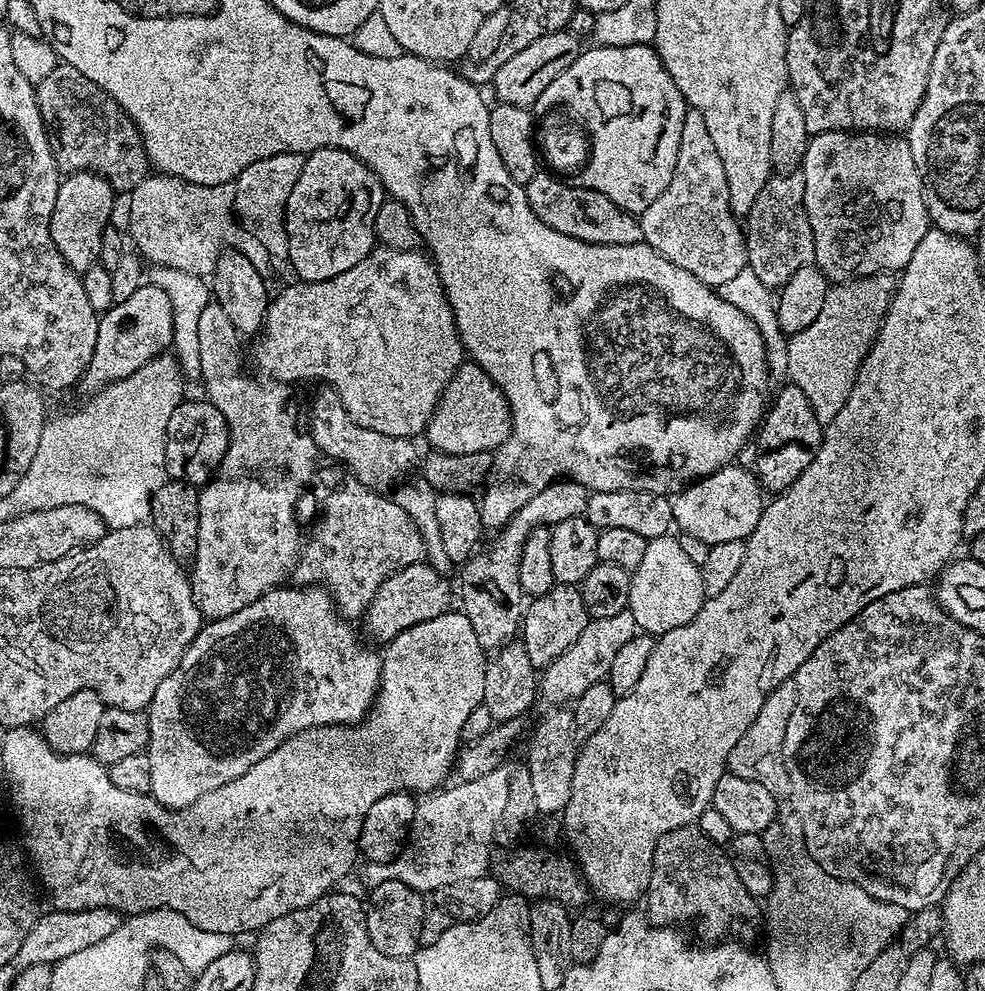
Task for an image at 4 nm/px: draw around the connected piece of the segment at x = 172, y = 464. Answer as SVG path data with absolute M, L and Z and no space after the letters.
M206 398L199 399L185 399L174 410L174 414L170 414L170 426L166 426L166 466L171 479L203 486L216 475L216 468L228 449L228 423L226 418L222 418L222 410L218 410L218 406L214 406Z

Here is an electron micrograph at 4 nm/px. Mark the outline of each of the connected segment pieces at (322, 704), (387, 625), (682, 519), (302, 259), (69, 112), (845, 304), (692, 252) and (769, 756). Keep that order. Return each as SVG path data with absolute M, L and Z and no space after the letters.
M281 586L272 588L262 598L250 602L250 606L242 606L234 614L226 618L207 621L200 633L190 642L186 654L182 654L180 664L162 682L158 682L158 690L154 690L154 698L148 703L146 715L150 726L150 738L146 754L150 758L150 795L164 808L179 810L189 808L202 794L210 790L218 790L218 786L226 786L226 782L234 782L234 778L242 778L254 766L254 762L262 762L266 754L274 754L286 738L294 738L302 730L310 730L314 726L327 724L359 724L368 714L368 709L376 700L376 692L380 689L380 670L382 656L375 652L356 632L349 621L343 619L336 610L336 601L320 586Z
M427 562L406 566L390 574L390 578L386 578L382 586L378 586L378 592L374 594L374 598L364 612L363 635L369 641L387 642L402 634L402 630L410 630L410 626L418 626L418 622L430 622L446 614L454 604L454 588L453 585L452 588L448 585L448 579L445 573L434 570Z
M737 466L719 468L714 474L703 476L675 493L672 501L672 522L681 533L694 535L709 546L718 542L747 541L758 526L758 518L766 503L755 471Z
M319 148L317 152L307 153L302 166L302 174L298 174L298 182L294 182L294 190L290 190L290 198L286 198L286 210L284 211L286 234L288 235L288 255L286 260L287 263L292 263L293 270L298 274L297 277L300 280L322 282L334 278L334 274L342 274L344 271L350 270L350 266L358 266L358 262L362 262L362 258L366 258L366 254L370 254L373 248L377 247L378 241L374 230L374 218L378 218L378 210L385 198L386 193L382 182L357 156L352 156L349 152L343 152L337 148Z
M60 62L35 85L36 101L48 130L54 162L61 173L94 172L106 178L118 194L133 192L150 174L142 134L122 106L102 86L90 82L82 70Z
M861 278L837 283L828 289L826 302L822 302L822 314L818 314L806 330L787 341L787 379L806 394L810 410L814 410L814 418L818 418L821 426L830 423L838 410L842 410L856 382L856 372L884 320L893 288L893 281L888 278Z
M689 108L686 118L682 118L682 142L678 142L678 162L674 166L670 186L666 186L666 190L662 190L662 194L658 194L658 198L654 198L654 202L650 202L650 206L646 206L646 210L639 213L638 219L644 235L643 243L649 244L654 250L658 250L658 254L662 254L662 258L674 262L674 266L682 266L682 270L694 274L694 278L698 278L703 284L707 284L709 288L723 289L723 284L728 284L731 280L738 279L740 271L745 271L748 268L746 232L741 221L730 210L730 190L726 186L726 170L722 166L722 158L718 158L718 150L714 150L714 141L710 139L710 130L706 130L706 121L702 119L702 114L698 114L698 110Z
M795 679L784 680L762 702L762 710L758 710L758 718L750 722L750 727L742 738L730 750L728 755L728 771L738 778L747 778L749 782L758 782L766 786L770 794L777 798L788 796L790 790L790 774L786 774L786 762L782 754L782 742L786 742L786 726L790 722L790 714L794 714L794 702L798 702L798 690Z

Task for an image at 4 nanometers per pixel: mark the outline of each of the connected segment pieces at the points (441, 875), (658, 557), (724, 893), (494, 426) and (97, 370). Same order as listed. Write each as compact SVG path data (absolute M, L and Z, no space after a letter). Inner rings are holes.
M508 768L490 770L490 774L486 774L486 778L460 780L453 788L447 788L437 790L417 803L412 831L408 833L408 843L392 863L365 863L363 865L366 885L373 886L387 880L398 879L418 892L431 894L442 886L450 886L454 882L467 882L469 878L485 876L494 860L492 848L494 849L496 844L496 831L502 822L502 810L506 810L506 797L510 791Z
M672 534L659 536L649 540L645 557L631 573L627 611L634 616L639 631L659 638L697 616L706 599L700 594L703 589L700 567L685 555L678 538Z
M689 826L679 828L670 834L666 834L658 842L654 850L654 864L648 883L646 901L648 909L646 915L649 922L657 924L659 928L684 926L680 924L696 923L696 932L704 942L720 942L725 939L727 932L732 932L731 939L736 942L752 942L756 931L762 928L762 908L758 905L757 897L748 893L746 886L738 879L734 871L732 857L721 845L710 842L701 834L699 827Z
M471 362L461 364L452 381L444 387L428 423L426 437L432 443L431 447L446 454L495 453L511 434L512 415L502 390L486 370Z
M151 282L142 284L124 300L117 301L101 313L94 355L80 383L81 390L94 394L108 383L129 377L146 362L163 355L172 345L173 306L160 287Z

